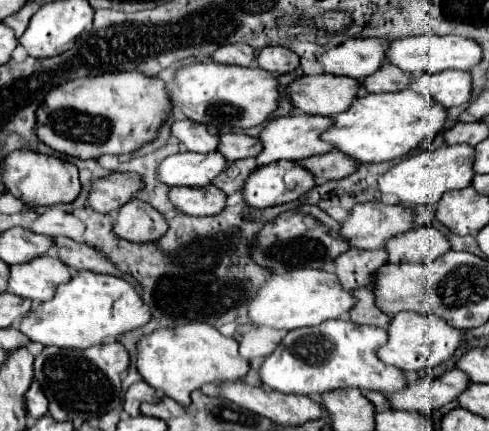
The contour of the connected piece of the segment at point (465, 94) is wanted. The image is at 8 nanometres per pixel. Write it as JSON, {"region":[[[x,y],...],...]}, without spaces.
{"region":[[[445,70],[437,74],[421,74],[411,80],[411,90],[433,96],[445,108],[459,106],[471,98],[471,76],[461,70]]]}

